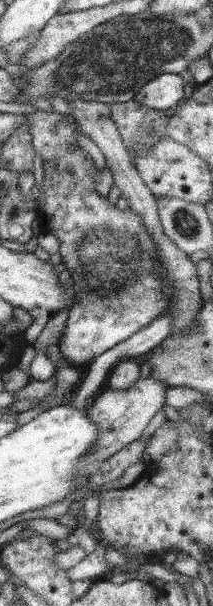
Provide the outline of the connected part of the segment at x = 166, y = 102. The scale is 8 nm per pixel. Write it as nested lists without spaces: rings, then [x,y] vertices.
[[[162,73],[132,97],[134,102],[162,111],[177,106],[183,97],[183,79],[173,73]]]

